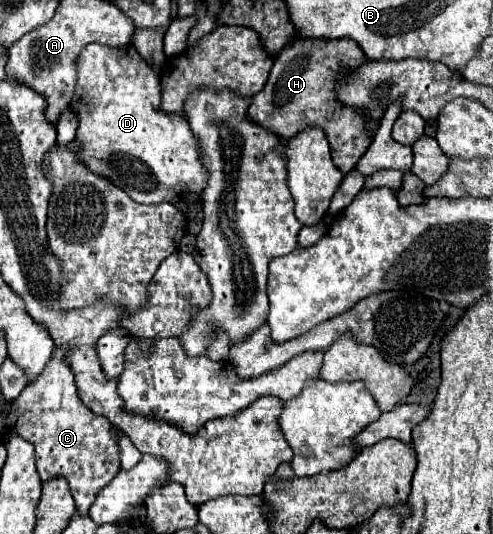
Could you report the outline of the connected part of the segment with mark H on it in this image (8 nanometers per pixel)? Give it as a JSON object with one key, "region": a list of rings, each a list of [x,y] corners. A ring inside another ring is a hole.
{"region":[[[298,38],[292,46],[288,46],[278,58],[274,60],[274,66],[270,70],[266,86],[252,96],[252,104],[246,112],[248,120],[268,128],[272,134],[276,134],[280,140],[290,140],[296,132],[300,132],[306,124],[314,120],[320,128],[326,128],[326,136],[330,142],[330,152],[334,164],[348,174],[354,164],[362,158],[366,148],[370,146],[366,136],[366,120],[354,110],[334,100],[334,80],[338,70],[342,68],[354,68],[368,58],[360,50],[360,46],[354,40],[340,38],[340,40],[312,40],[312,38]]]}

